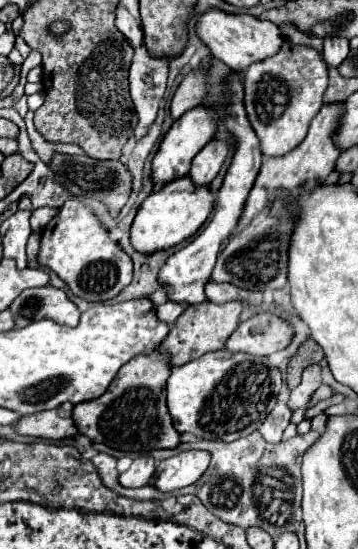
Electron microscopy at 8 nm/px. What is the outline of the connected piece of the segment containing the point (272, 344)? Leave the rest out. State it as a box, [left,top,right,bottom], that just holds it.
[225,311,295,355]

